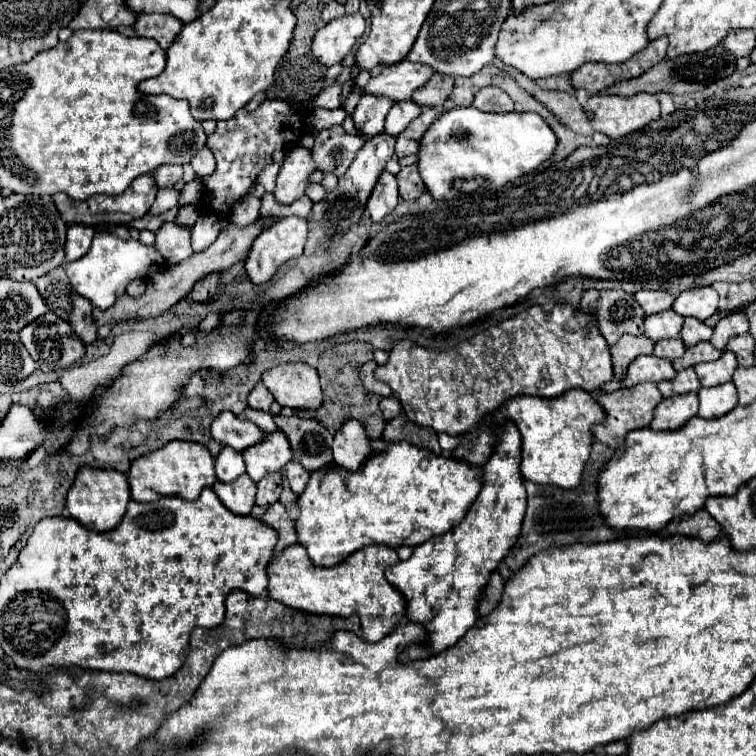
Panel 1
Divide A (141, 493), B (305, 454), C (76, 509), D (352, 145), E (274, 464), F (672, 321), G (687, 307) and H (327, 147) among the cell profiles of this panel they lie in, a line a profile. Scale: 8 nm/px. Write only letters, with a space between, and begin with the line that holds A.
A
B
C
D H
E
F
G

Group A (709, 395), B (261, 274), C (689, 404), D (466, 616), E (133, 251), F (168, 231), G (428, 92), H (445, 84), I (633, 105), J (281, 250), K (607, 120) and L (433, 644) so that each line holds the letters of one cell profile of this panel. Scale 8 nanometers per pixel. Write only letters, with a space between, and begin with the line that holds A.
A
B J
C
D L
E
F
G H
I K

